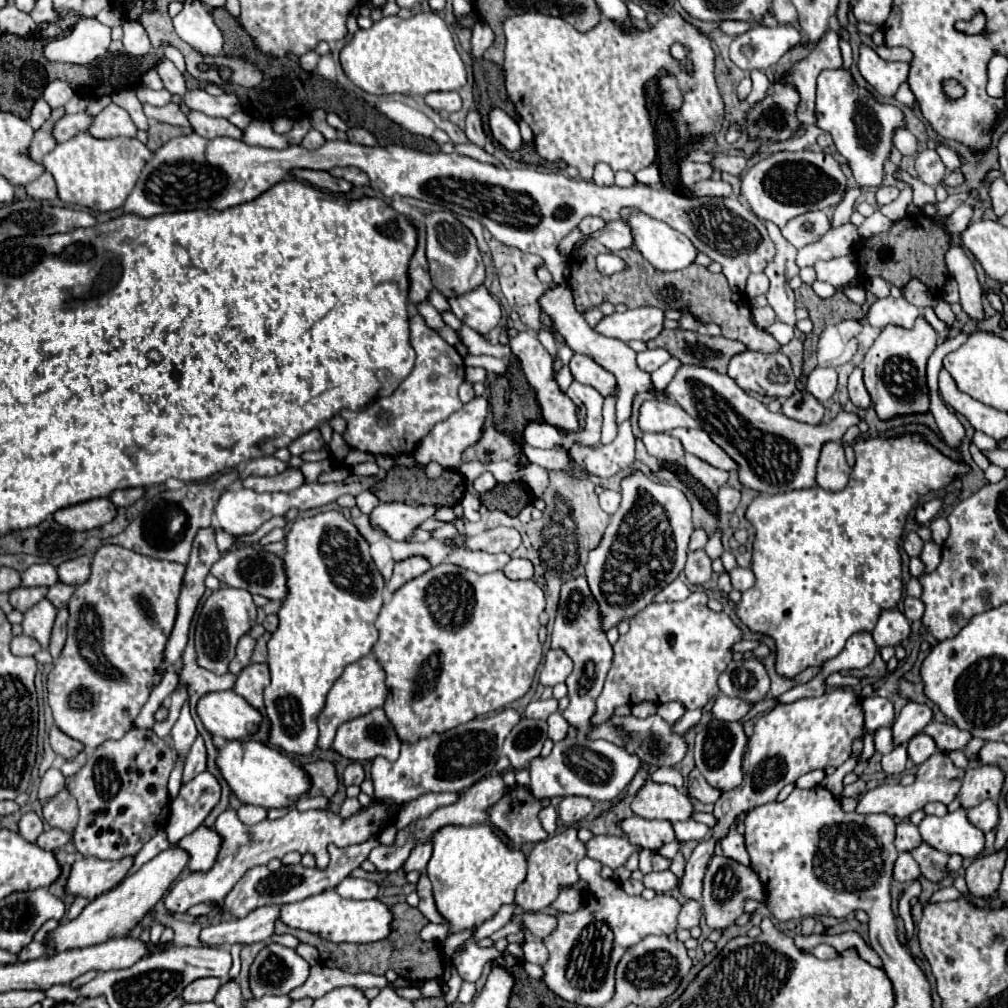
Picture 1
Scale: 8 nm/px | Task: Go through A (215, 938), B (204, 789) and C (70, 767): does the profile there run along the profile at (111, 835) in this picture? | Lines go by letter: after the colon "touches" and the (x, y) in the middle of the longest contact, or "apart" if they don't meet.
A: apart
B: touches (167, 814)
C: touches (80, 767)

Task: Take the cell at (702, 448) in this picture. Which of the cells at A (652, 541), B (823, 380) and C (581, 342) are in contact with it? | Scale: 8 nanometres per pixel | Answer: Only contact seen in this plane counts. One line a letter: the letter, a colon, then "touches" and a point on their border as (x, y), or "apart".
A: apart
B: apart
C: apart

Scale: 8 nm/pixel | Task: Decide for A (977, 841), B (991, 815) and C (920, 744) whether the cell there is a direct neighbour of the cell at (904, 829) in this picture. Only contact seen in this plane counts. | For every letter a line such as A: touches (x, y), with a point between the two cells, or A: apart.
A: touches (920, 834)
B: apart
C: apart

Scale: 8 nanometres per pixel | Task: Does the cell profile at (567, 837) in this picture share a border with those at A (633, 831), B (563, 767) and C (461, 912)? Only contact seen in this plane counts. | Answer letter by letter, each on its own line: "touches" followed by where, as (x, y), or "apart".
A: apart
B: apart
C: touches (524, 877)

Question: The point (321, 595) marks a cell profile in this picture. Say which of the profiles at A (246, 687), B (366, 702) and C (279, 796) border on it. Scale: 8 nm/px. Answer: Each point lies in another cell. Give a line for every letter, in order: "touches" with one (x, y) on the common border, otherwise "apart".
A: touches (267, 684)
B: touches (328, 693)
C: touches (278, 748)

